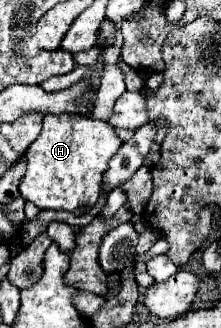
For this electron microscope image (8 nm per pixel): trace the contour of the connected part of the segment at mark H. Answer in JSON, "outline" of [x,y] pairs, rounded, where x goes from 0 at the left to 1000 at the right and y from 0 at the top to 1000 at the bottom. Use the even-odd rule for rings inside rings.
{"outline":[[[208,348],[190,409],[145,433],[118,463],[118,530],[90,549],[90,591],[109,610],[145,616],[181,640],[299,640],[344,659],[389,652],[443,610],[462,530],[489,512],[498,482],[534,463],[552,427],[525,415],[525,396],[462,366],[416,366],[407,354],[353,348]]]}

